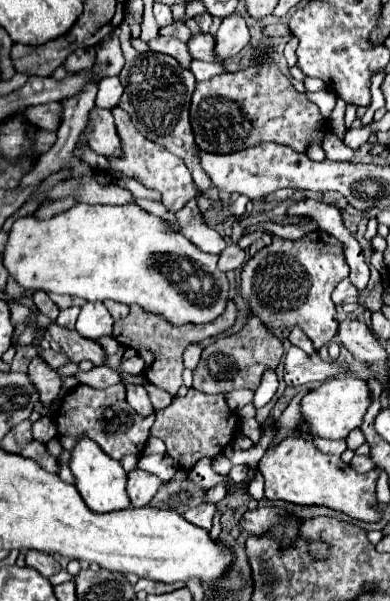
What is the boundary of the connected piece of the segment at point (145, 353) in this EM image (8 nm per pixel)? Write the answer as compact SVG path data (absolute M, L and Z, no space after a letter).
M228 302L226 314L222 314L222 318L216 318L210 324L202 324L202 326L180 326L174 328L168 322L162 322L162 318L158 320L154 314L144 314L140 306L132 306L128 318L124 320L116 320L114 328L112 328L112 338L122 344L124 348L134 348L138 352L138 356L144 360L146 364L146 372L148 372L148 382L168 390L170 394L176 394L178 388L182 386L182 370L184 370L184 362L182 362L182 354L186 350L188 344L198 344L204 338L210 336L218 336L226 330L230 330L236 322L236 304Z

